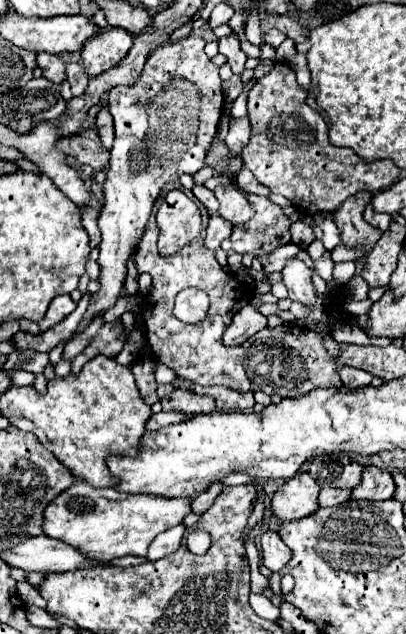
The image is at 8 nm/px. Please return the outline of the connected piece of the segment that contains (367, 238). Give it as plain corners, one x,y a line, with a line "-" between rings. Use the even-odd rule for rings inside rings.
366,190
358,192
358,194
350,196
336,212
336,224
342,230
340,244
350,246
350,248
361,248
363,258
368,256
372,246
380,238
380,230
372,228
362,218
364,208
370,204
370,200
372,200
372,192
366,192

